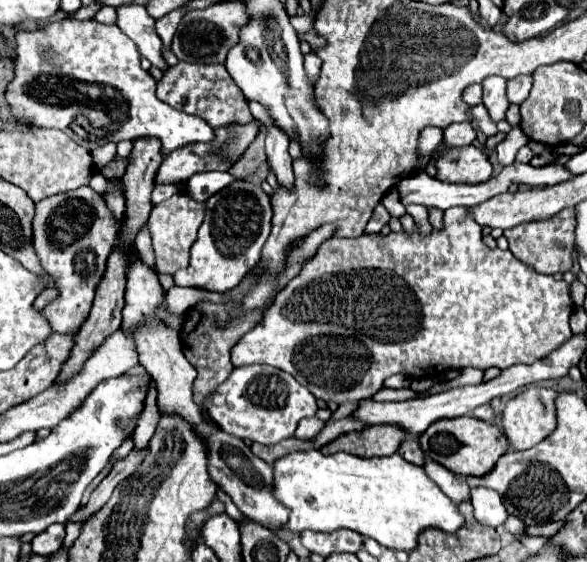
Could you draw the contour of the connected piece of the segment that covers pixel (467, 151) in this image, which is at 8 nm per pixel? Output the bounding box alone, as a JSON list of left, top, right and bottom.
[437,145,493,183]

